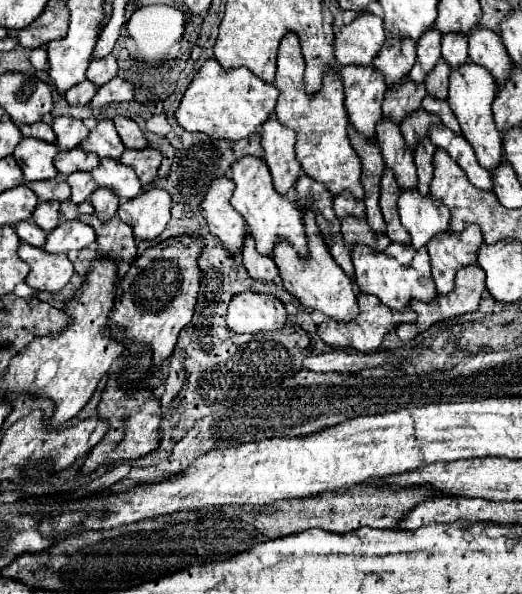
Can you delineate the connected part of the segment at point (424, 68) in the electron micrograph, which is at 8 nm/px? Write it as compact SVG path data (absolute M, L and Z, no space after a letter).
M432 29L432 31L424 33L424 37L420 37L420 41L416 45L418 47L416 65L412 67L412 73L408 75L414 83L424 83L428 73L442 59L442 55L440 55L440 41L442 41L442 33L438 29Z

